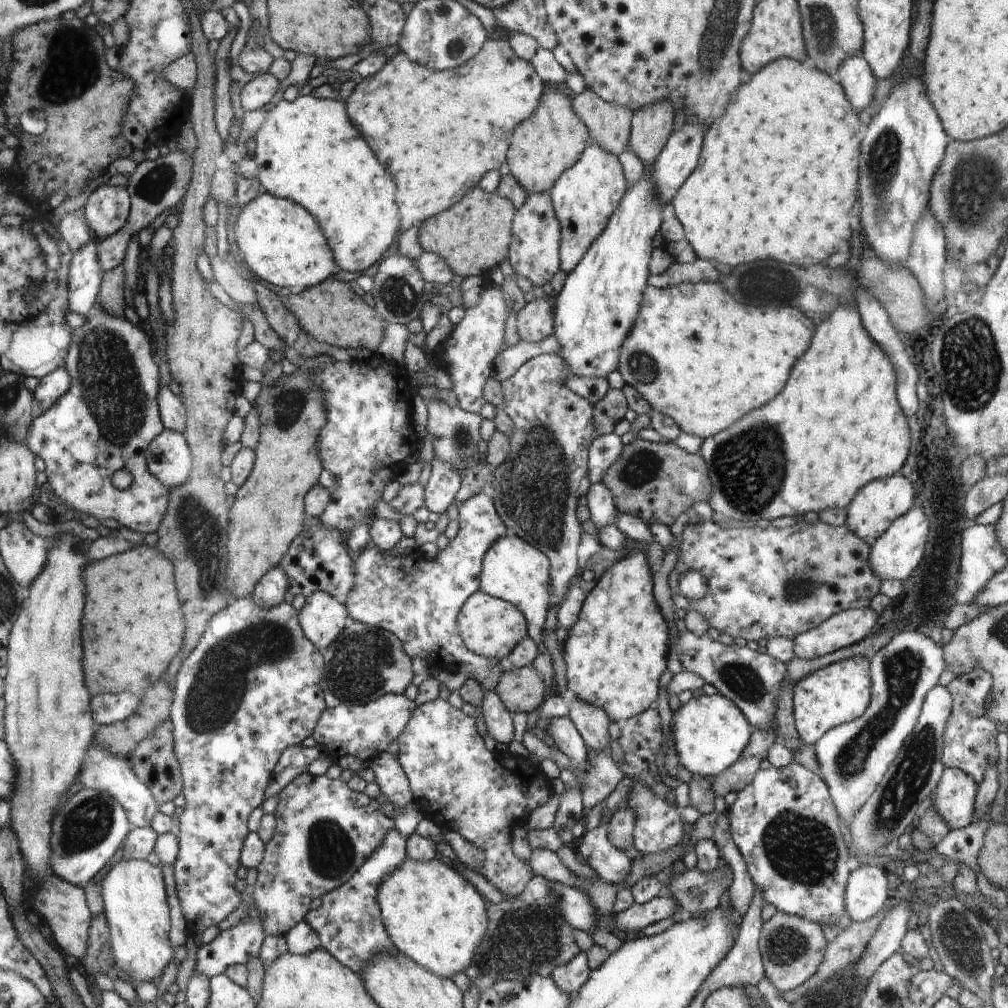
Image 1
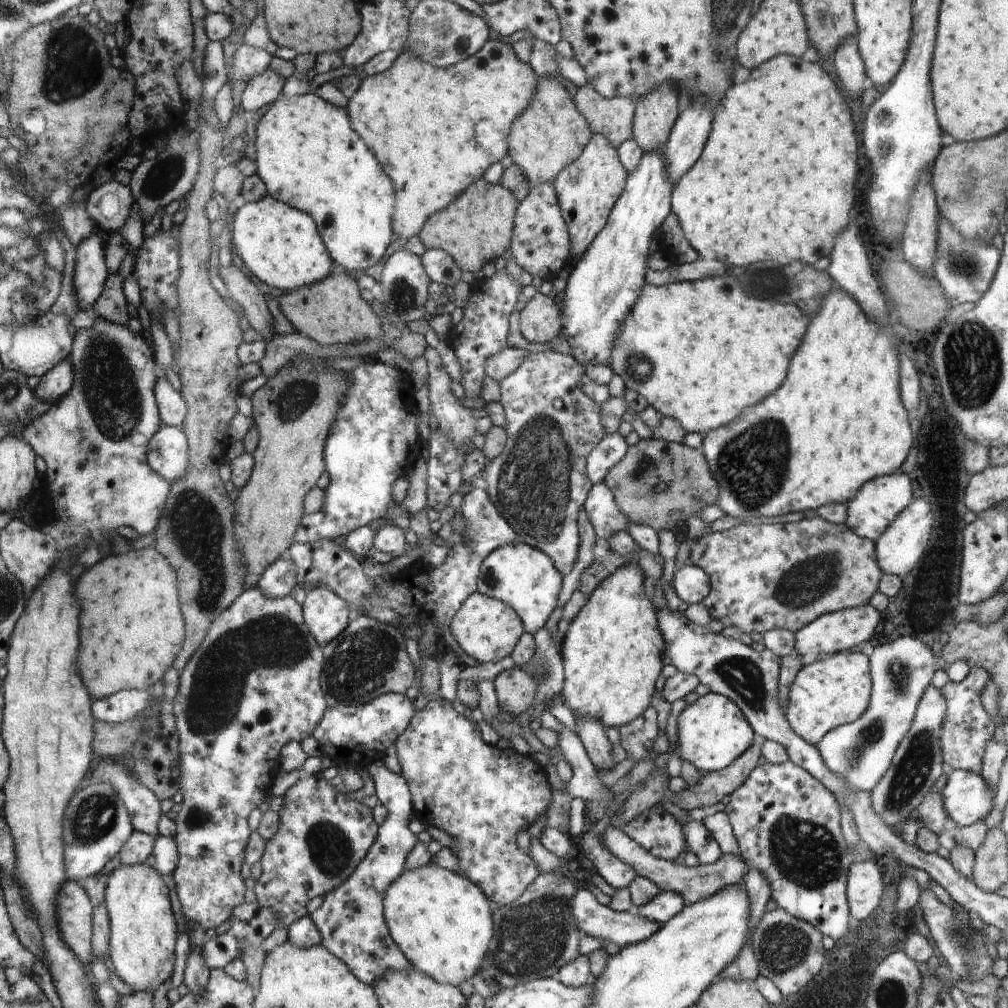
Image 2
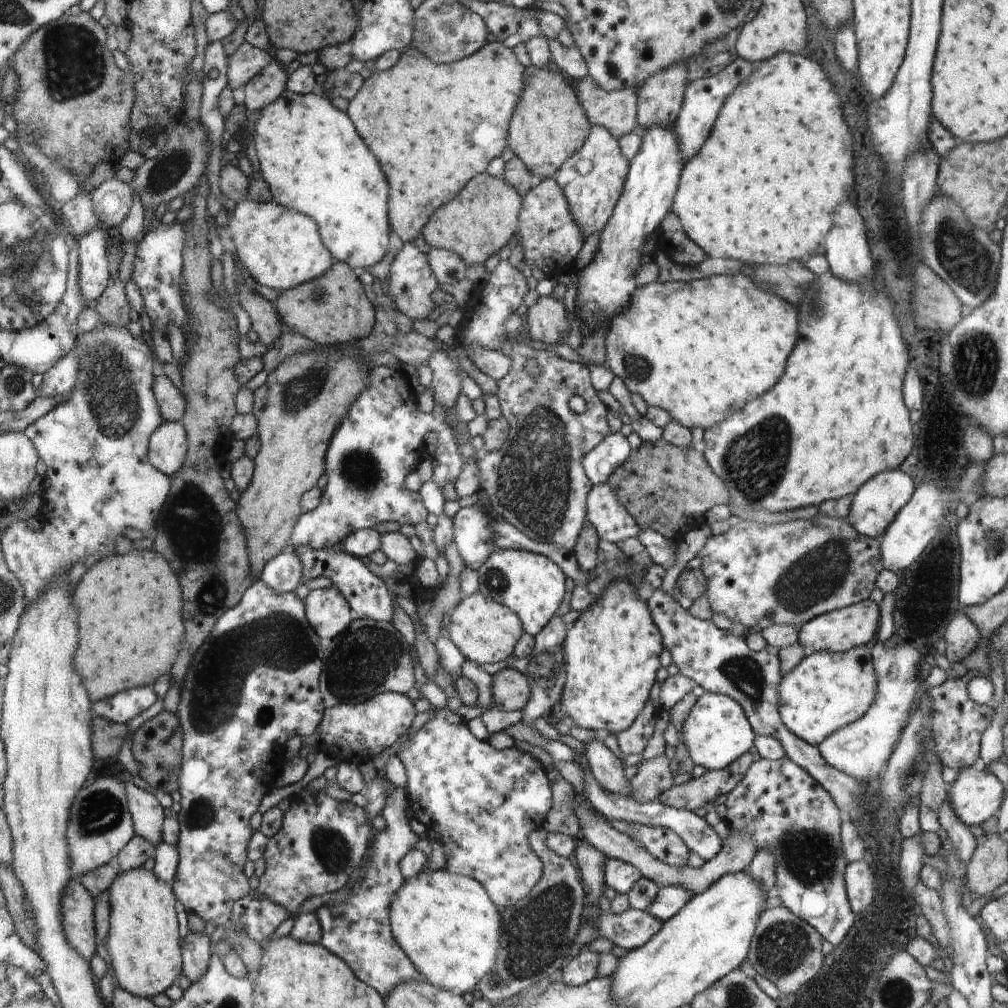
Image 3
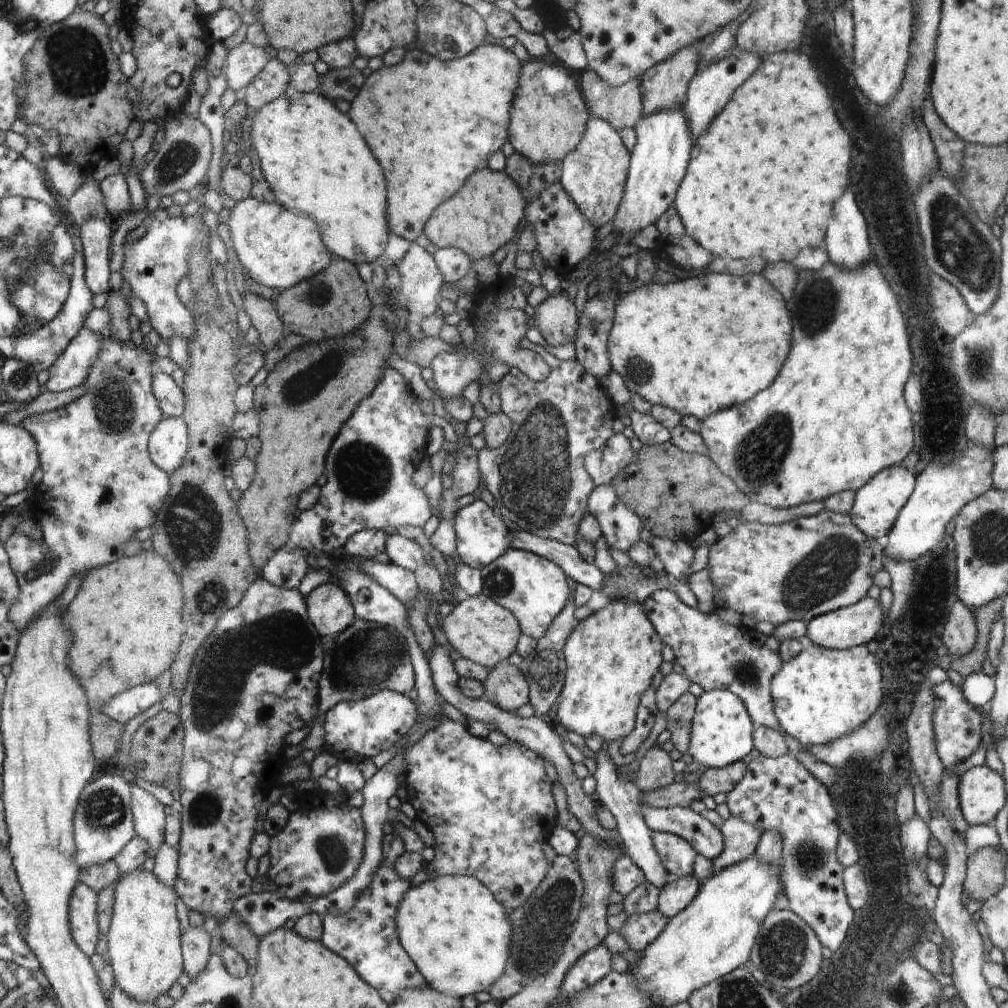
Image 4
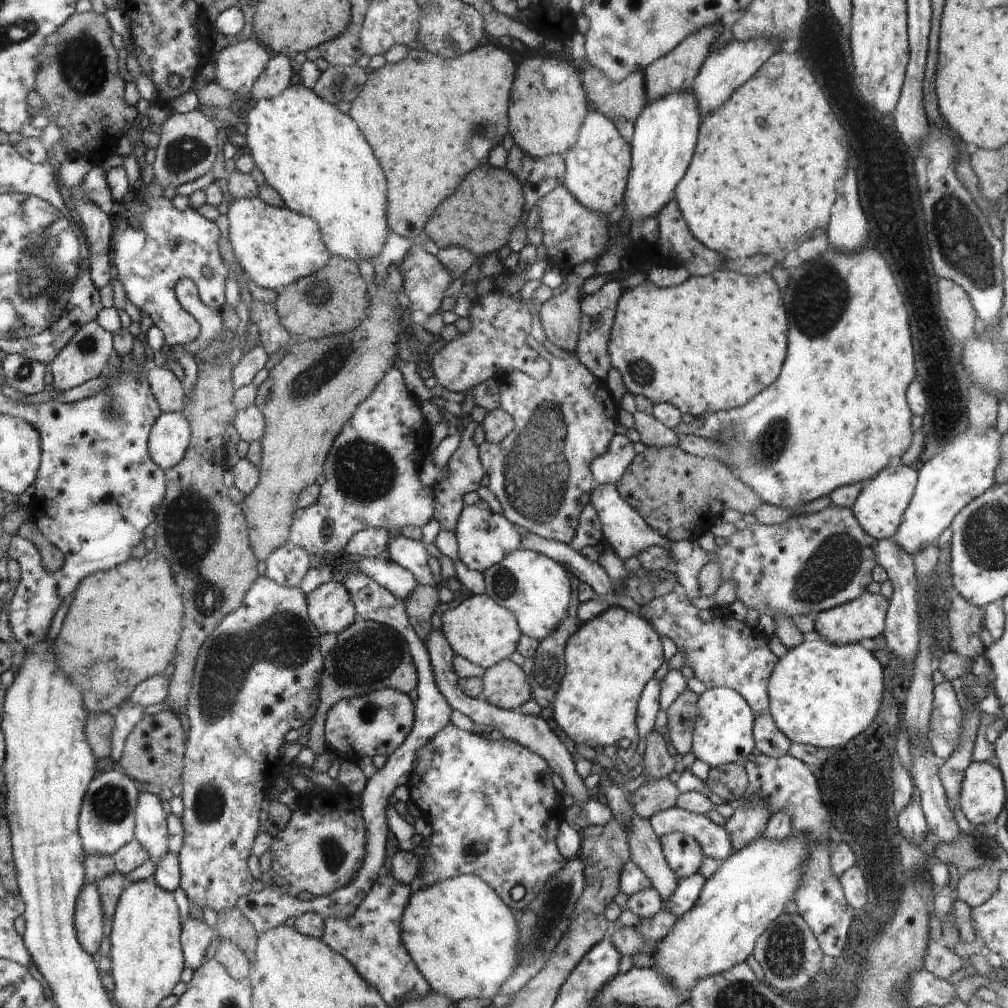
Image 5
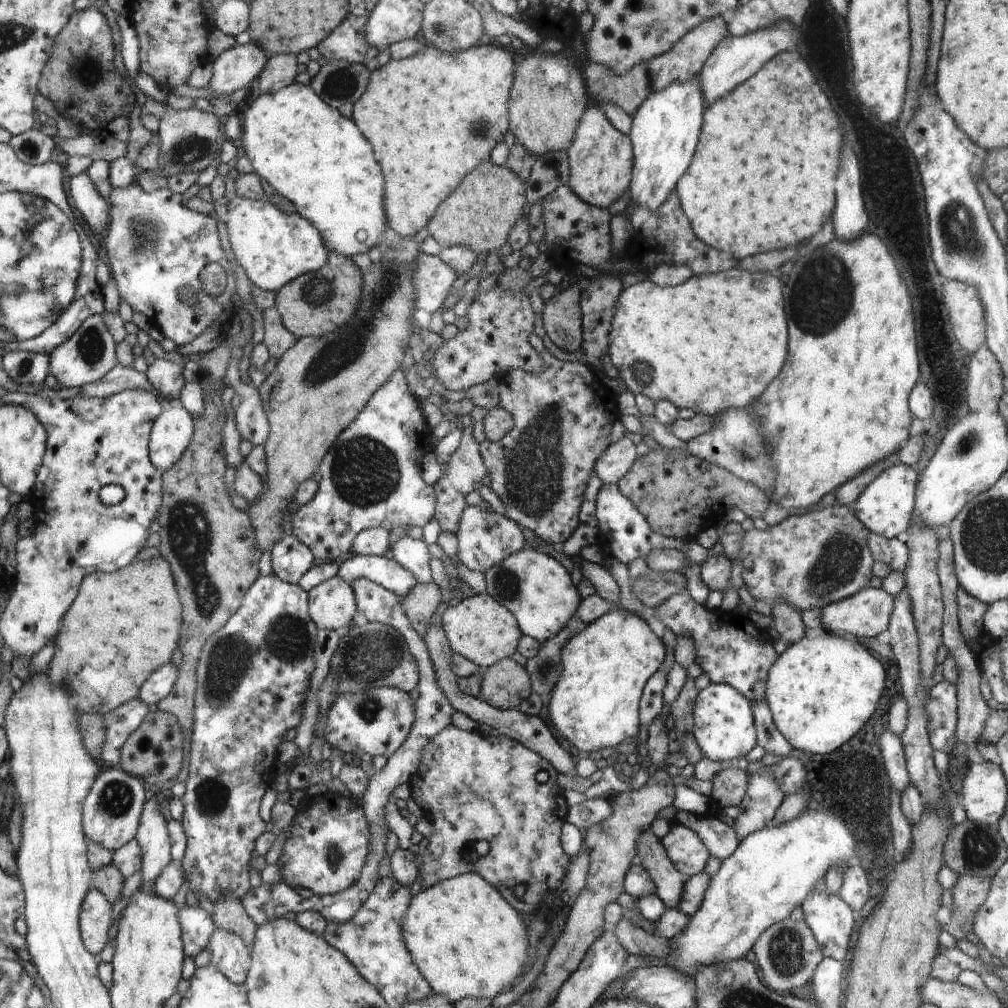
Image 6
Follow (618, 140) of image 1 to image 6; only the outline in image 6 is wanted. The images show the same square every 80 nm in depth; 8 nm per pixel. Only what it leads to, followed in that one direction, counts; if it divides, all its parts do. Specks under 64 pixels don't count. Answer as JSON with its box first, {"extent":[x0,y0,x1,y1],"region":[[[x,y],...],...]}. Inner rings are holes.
{"extent":[585,62,652,117],"region":[[[591,62],[585,68],[585,73],[592,97],[619,106],[631,117],[652,92],[646,63],[634,65],[628,73],[618,76],[610,67]]]}

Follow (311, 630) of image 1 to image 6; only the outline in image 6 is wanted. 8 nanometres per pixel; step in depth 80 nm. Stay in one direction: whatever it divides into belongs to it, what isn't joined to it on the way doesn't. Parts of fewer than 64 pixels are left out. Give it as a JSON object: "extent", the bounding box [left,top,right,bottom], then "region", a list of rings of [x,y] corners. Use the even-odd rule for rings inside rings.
{"extent":[307,575,357,631],"region":[[[338,575],[307,592],[309,615],[319,629],[343,631],[356,618],[357,601],[353,587]]]}

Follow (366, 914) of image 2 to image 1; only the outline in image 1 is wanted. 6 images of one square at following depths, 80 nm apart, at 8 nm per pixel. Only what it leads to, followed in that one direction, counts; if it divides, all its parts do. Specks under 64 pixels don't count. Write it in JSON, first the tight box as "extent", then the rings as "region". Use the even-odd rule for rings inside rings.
{"extent":[306,751,413,974],"region":[[[386,751],[368,764],[374,771],[382,794],[398,806],[407,808],[407,804],[413,800],[413,792],[397,757]],[[396,828],[392,829],[374,850],[365,864],[350,877],[348,882],[340,885],[321,897],[322,904],[316,910],[310,909],[306,922],[315,929],[321,940],[321,946],[339,963],[349,967],[358,974],[362,967],[380,951],[395,953],[396,948],[386,932],[381,910],[377,903],[377,890],[381,882],[392,869],[395,869],[407,857],[407,838],[402,837]]]}

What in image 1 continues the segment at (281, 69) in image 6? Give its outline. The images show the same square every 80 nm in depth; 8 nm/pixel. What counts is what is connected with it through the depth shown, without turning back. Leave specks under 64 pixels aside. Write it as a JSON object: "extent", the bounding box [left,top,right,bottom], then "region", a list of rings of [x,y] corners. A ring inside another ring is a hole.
{"extent":[240,73,280,112],"region":[[[260,73],[246,77],[240,93],[242,108],[245,112],[262,108],[268,104],[280,86],[280,81],[271,73]]]}

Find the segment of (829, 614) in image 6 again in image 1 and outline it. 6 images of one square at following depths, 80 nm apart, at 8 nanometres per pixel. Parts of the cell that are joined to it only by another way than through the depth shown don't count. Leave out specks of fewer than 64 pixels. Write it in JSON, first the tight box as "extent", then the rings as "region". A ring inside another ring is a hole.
{"extent":[793,609,879,659],"region":[[[846,609],[821,625],[793,638],[793,651],[801,659],[817,659],[856,645],[870,634],[879,614],[867,609]]]}

